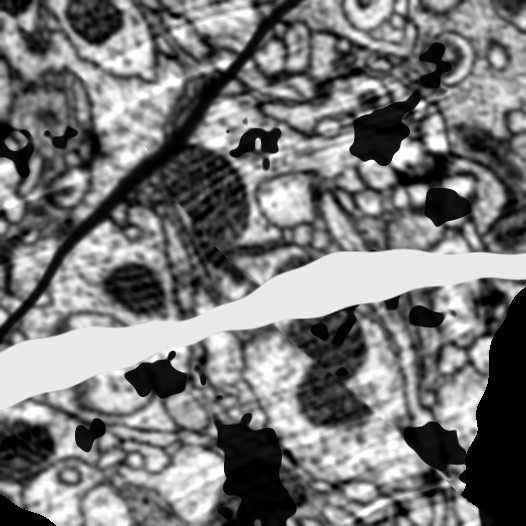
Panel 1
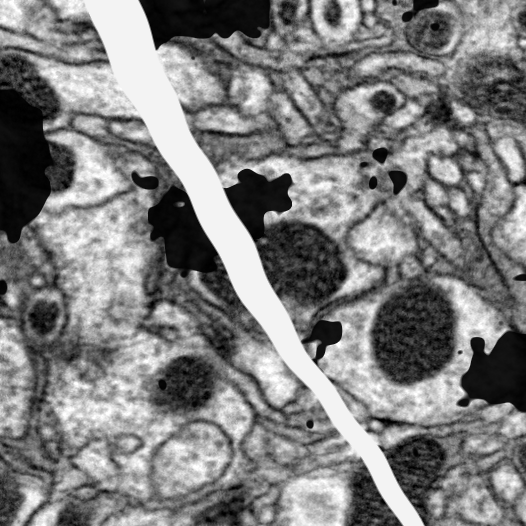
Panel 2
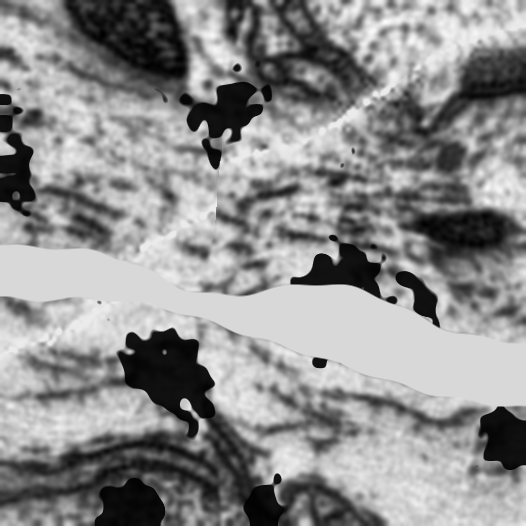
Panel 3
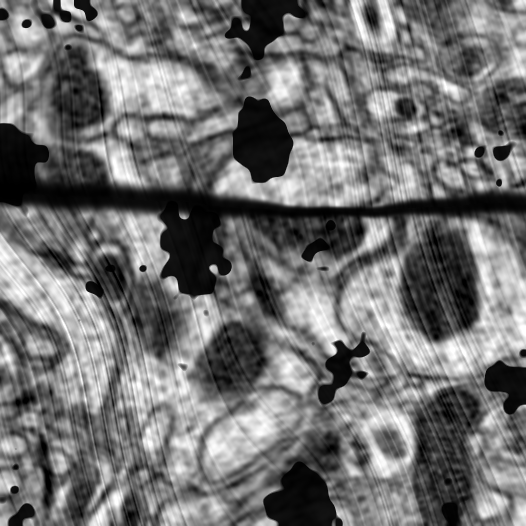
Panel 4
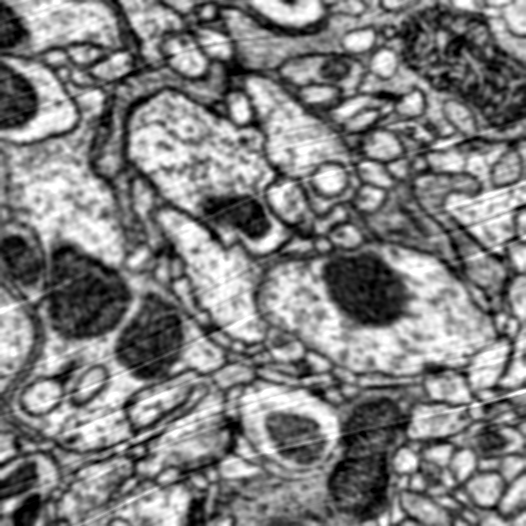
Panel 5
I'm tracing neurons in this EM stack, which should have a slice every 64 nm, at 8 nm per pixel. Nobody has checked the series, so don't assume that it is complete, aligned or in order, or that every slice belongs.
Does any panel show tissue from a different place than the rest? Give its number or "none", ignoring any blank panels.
3

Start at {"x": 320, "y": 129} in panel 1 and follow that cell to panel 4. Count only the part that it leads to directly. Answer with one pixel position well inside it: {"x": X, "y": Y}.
{"x": 409, "y": 145}

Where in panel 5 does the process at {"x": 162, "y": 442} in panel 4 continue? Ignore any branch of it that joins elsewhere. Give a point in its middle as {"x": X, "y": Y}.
{"x": 92, "y": 383}

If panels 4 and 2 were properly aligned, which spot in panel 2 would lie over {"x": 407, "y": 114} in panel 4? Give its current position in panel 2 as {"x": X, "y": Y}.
{"x": 385, "y": 110}

